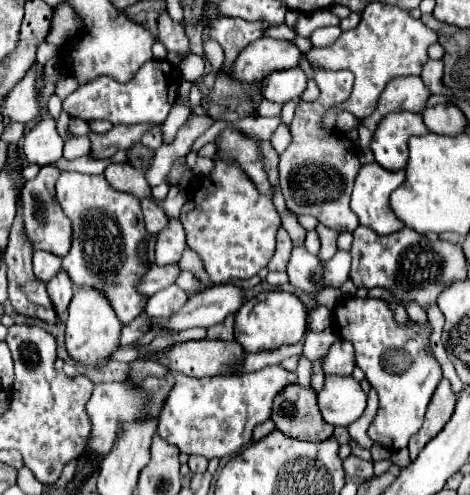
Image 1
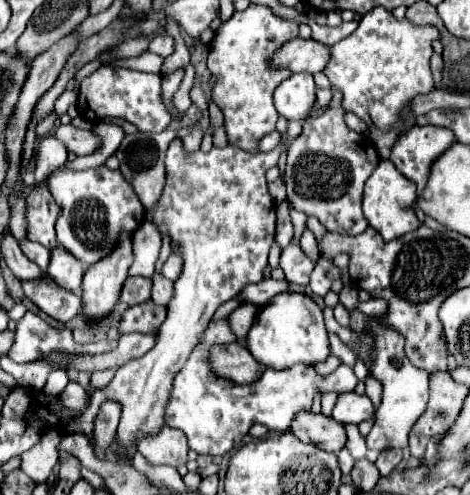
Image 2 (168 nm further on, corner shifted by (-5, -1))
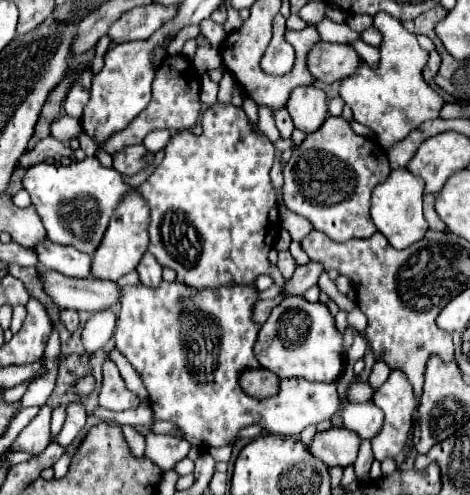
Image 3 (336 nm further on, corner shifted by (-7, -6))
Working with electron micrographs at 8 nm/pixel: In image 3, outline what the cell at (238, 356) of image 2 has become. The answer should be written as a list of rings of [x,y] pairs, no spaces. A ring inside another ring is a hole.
[[[264,368],[246,370],[242,374],[242,378],[240,378],[240,386],[248,396],[252,396],[256,400],[266,400],[270,396],[276,396],[276,392],[278,392],[278,376],[270,374]]]

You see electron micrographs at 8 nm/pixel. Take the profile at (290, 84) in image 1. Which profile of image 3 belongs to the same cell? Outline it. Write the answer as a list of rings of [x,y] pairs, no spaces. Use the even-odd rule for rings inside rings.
[[[298,86],[290,94],[286,108],[292,116],[294,126],[306,134],[316,132],[328,116],[326,94],[316,86]]]

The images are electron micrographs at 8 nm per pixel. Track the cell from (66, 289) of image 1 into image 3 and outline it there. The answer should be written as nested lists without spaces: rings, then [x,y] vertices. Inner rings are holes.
[[[48,238],[38,242],[38,246],[34,246],[32,250],[36,252],[40,266],[46,270],[54,270],[54,272],[74,276],[74,278],[90,276],[92,254],[80,252],[68,244],[56,244]]]

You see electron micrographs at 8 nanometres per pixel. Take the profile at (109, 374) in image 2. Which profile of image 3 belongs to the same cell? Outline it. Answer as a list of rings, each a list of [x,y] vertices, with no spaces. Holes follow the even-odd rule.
[[[74,402],[67,407],[65,423],[57,436],[57,442],[67,448],[83,429],[86,423],[86,409],[80,402]]]

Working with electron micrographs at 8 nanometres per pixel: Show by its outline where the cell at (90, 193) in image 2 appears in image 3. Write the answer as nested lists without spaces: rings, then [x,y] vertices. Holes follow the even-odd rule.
[[[84,158],[82,162],[72,162],[70,166],[40,162],[26,170],[22,186],[30,194],[48,238],[52,238],[52,242],[76,246],[88,254],[92,254],[102,242],[112,210],[130,190],[130,186],[122,182],[122,176],[114,168],[102,166],[96,158]]]

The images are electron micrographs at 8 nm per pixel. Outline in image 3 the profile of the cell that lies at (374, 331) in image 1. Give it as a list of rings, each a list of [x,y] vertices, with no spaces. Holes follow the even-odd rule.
[[[392,370],[388,380],[374,392],[372,402],[384,410],[384,430],[372,440],[376,460],[396,458],[408,440],[414,394],[404,372]]]

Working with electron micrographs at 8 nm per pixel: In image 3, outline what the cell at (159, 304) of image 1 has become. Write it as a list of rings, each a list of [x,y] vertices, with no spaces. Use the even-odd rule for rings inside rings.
[[[150,252],[142,256],[142,260],[136,266],[136,272],[144,286],[158,286],[162,282],[162,266],[156,262],[154,254]]]

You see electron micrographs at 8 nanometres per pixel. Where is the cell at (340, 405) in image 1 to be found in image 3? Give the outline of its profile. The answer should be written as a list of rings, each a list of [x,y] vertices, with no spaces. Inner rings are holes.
[[[372,402],[346,404],[342,410],[342,422],[344,422],[344,428],[356,432],[362,440],[372,440],[384,424],[384,414]]]

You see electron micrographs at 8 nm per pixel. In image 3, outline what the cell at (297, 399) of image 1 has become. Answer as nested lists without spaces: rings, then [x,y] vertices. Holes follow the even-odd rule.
[[[330,428],[326,432],[318,432],[314,442],[310,444],[310,452],[322,460],[326,466],[352,466],[358,454],[360,436],[352,434],[346,428]]]

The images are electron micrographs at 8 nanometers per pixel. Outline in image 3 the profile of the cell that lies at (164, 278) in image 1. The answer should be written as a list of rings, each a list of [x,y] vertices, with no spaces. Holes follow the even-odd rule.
[[[42,272],[46,292],[60,308],[72,310],[108,310],[120,300],[120,288],[110,280],[88,278],[70,278],[60,272]]]

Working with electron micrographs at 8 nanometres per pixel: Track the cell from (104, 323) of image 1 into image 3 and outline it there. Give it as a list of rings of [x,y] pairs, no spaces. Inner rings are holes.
[[[132,188],[130,192],[124,194],[122,202],[114,210],[108,230],[100,246],[96,248],[96,254],[92,260],[92,276],[100,280],[118,280],[120,276],[132,272],[148,248],[148,220],[150,220],[148,202],[142,198],[142,194],[136,188]]]

